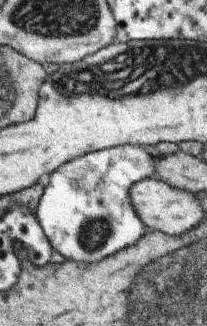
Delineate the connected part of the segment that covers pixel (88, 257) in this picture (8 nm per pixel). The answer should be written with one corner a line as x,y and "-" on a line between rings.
125,144
86,153
56,169
35,210
51,247
67,259
97,263
135,245
145,233
145,223
135,213
129,187
155,177
155,159
145,146

